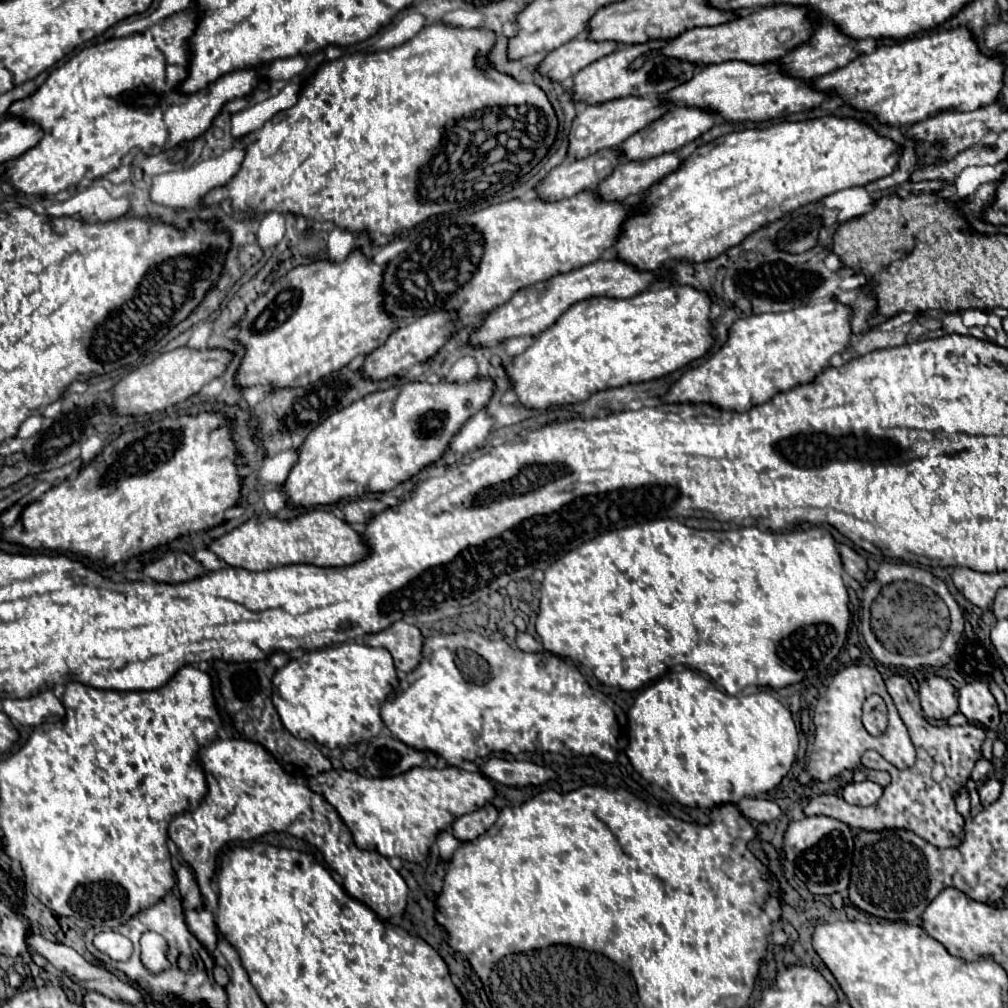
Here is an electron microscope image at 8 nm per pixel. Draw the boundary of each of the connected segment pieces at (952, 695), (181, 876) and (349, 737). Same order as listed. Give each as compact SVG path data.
M937 675L929 677L919 687L919 699L921 699L921 709L927 717L947 719L953 713L957 713L959 693L945 677L937 677Z
M177 865L175 869L175 877L177 877L177 887L181 893L181 901L185 909L197 909L203 905L203 897L201 891L197 887L195 875L187 865Z
M341 643L303 653L299 659L281 667L273 677L273 703L291 735L335 749L381 733L379 705L397 683L395 665L387 649Z

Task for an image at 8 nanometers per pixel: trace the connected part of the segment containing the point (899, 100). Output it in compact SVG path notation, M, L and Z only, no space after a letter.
M969 27L933 31L893 45L881 45L875 53L859 55L849 65L813 79L821 91L841 95L861 111L873 111L881 123L913 125L941 111L971 111L999 101L1005 81L1001 53L987 55L979 49Z

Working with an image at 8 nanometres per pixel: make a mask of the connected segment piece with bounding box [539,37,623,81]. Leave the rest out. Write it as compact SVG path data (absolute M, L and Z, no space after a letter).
M579 37L551 51L545 63L539 65L539 71L543 77L551 77L555 81L567 81L579 69L599 61L607 53L613 53L615 49L621 47L623 45L615 45L613 41L587 41L587 37Z

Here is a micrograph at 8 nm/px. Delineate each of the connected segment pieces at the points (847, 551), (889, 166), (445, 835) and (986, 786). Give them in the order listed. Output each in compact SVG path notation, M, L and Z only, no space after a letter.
M839 545L839 555L843 561L843 569L857 581L863 581L867 575L867 563L861 555L857 555L851 547L847 545Z
M829 115L829 117L807 119L807 121L781 121L781 123L775 123L775 125L765 127L765 129L745 129L745 131L727 133L727 135L719 137L717 141L711 141L711 143L701 145L693 155L689 155L685 159L685 163L683 163L683 167L679 171L667 175L661 183L657 183L655 187L651 187L651 191L645 197L645 203L647 203L647 209L649 211L639 213L639 215L633 215L633 217L629 217L623 223L623 233L619 235L619 241L615 245L617 247L617 259L621 259L625 263L633 263L637 269L651 269L651 271L653 269L659 269L667 261L675 261L675 259L689 259L689 261L709 261L709 259L715 259L721 253L725 253L729 247L739 245L739 241L743 241L747 235L751 235L759 227L763 227L763 225L767 225L771 221L777 221L783 213L793 211L797 207L803 207L807 203L819 201L819 199L823 199L827 195L833 195L833 193L837 193L841 189L849 189L849 187L857 187L857 185L867 185L867 183L873 183L873 181L877 181L881 177L887 177L887 175L891 175L899 167L899 161L901 161L901 145L897 145L889 137L879 135L867 123L857 121L857 119L851 119L851 117L839 119L839 117Z
M441 831L439 837L437 837L437 845L439 845L439 851L441 851L441 857L447 861L451 857L451 853L457 849L459 841L453 837L451 831Z
M987 779L979 787L979 797L981 797L981 805L983 807L991 805L999 795L1001 795L1001 783L997 779Z

